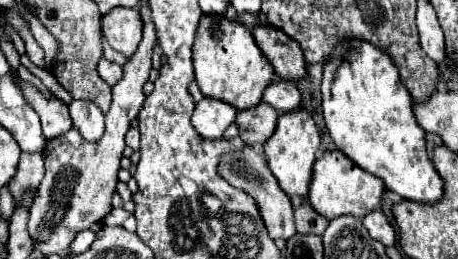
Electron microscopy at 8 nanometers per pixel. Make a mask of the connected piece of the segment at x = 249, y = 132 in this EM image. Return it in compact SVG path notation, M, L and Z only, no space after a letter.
M259 103L257 107L239 111L235 119L239 127L239 137L247 145L253 145L259 149L269 139L269 135L273 135L277 117L279 117L277 111L267 103Z

